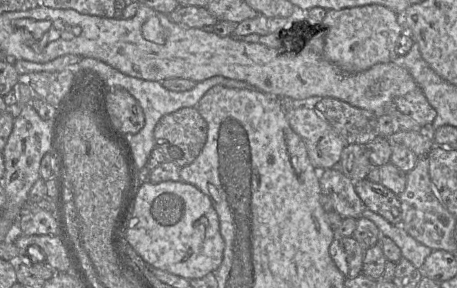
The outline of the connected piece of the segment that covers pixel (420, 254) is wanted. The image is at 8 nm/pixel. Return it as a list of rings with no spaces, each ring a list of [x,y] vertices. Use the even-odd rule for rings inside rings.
[[[365,209],[362,217],[372,221],[378,227],[382,236],[392,239],[400,248],[402,257],[410,261],[417,269],[422,267],[427,256],[433,251],[411,237],[402,226],[389,223],[382,216],[369,209]]]

